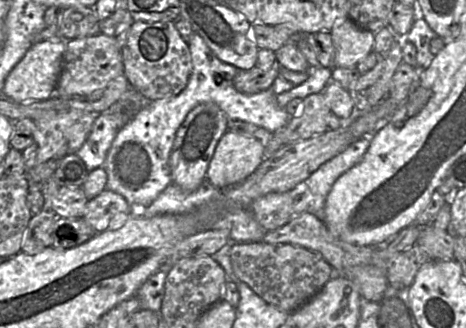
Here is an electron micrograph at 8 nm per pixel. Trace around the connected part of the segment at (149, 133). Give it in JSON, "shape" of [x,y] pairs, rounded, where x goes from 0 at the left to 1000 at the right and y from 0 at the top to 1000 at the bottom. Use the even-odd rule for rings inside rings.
{"shape":[[[414,95],[401,134],[410,168],[412,213],[397,268],[378,293],[320,308],[285,363],[253,399],[230,466],[223,503],[215,509],[230,527],[227,573],[264,598],[281,637],[283,631],[318,628],[369,558],[363,482],[376,415],[401,348],[423,320],[442,311],[461,314],[491,366],[534,372],[582,405],[612,387],[624,363],[614,332],[599,323],[594,290],[582,268],[539,290],[511,280],[500,259],[500,238],[513,210],[472,186],[421,98]]]}

